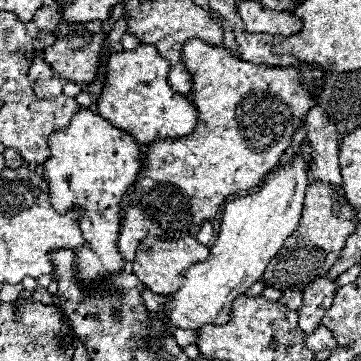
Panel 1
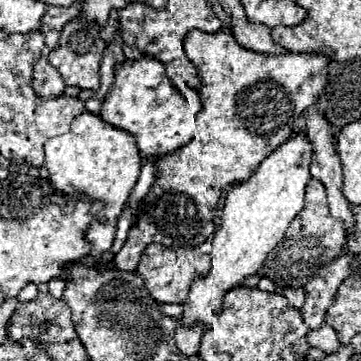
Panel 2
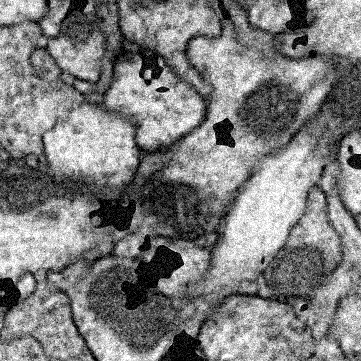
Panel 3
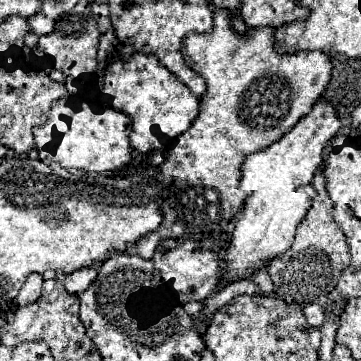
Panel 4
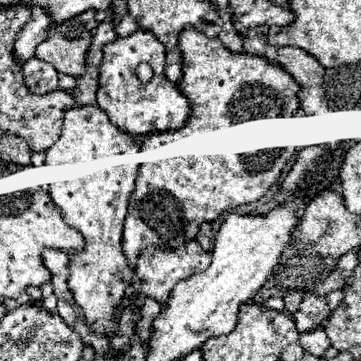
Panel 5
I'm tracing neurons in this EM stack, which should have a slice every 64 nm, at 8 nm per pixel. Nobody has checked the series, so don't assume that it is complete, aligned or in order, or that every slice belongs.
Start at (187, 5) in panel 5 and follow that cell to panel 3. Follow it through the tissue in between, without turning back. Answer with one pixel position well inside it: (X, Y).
(166, 27)

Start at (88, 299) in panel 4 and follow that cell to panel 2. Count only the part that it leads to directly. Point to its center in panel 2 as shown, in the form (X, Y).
(119, 327)

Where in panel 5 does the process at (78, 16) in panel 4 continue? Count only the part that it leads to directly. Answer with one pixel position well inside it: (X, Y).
(67, 47)

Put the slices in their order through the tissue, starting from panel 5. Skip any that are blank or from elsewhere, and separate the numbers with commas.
5, 1, 2, 3, 4

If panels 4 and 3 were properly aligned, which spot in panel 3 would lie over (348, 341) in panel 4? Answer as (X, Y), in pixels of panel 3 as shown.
(340, 340)

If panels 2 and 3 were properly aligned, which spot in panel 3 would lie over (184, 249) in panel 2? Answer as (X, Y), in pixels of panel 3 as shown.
(183, 241)

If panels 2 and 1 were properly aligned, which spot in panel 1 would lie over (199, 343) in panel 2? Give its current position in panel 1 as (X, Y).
(198, 335)

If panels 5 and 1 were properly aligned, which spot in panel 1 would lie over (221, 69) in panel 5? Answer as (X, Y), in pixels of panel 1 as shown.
(224, 81)

